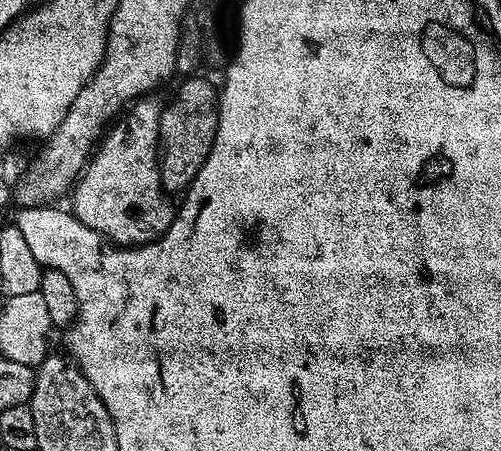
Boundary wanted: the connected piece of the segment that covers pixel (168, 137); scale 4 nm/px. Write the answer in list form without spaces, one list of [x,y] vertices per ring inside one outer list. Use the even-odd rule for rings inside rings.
[[[187,75],[175,89],[175,98],[163,105],[159,120],[159,182],[171,195],[179,195],[191,184],[201,163],[213,147],[219,122],[219,94],[216,86],[211,86],[200,75]]]

